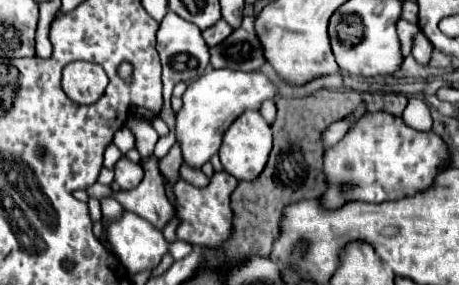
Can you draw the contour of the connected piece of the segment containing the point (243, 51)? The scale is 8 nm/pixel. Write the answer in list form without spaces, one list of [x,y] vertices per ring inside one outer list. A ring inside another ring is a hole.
[[[244,17],[242,25],[230,33],[220,45],[210,47],[210,65],[214,69],[234,69],[234,71],[256,71],[262,63],[260,41],[252,31],[254,17]]]

